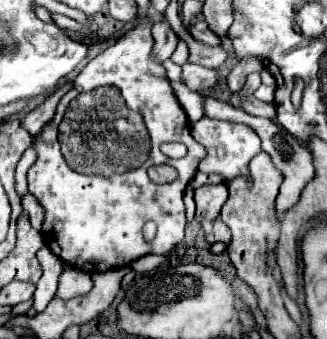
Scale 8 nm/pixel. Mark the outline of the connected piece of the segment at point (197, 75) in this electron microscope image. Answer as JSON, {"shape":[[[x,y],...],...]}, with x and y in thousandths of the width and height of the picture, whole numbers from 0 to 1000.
{"shape":[[[569,183],[557,195],[557,230],[563,230],[563,248],[581,265],[624,271],[624,265],[661,254],[661,242],[667,242],[667,206],[642,206],[642,201],[624,201],[612,189]]]}

